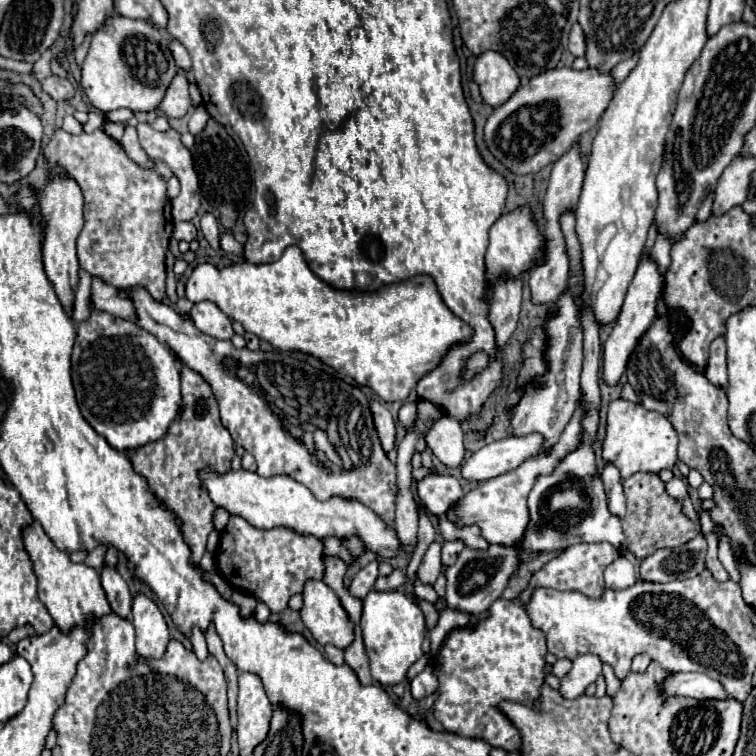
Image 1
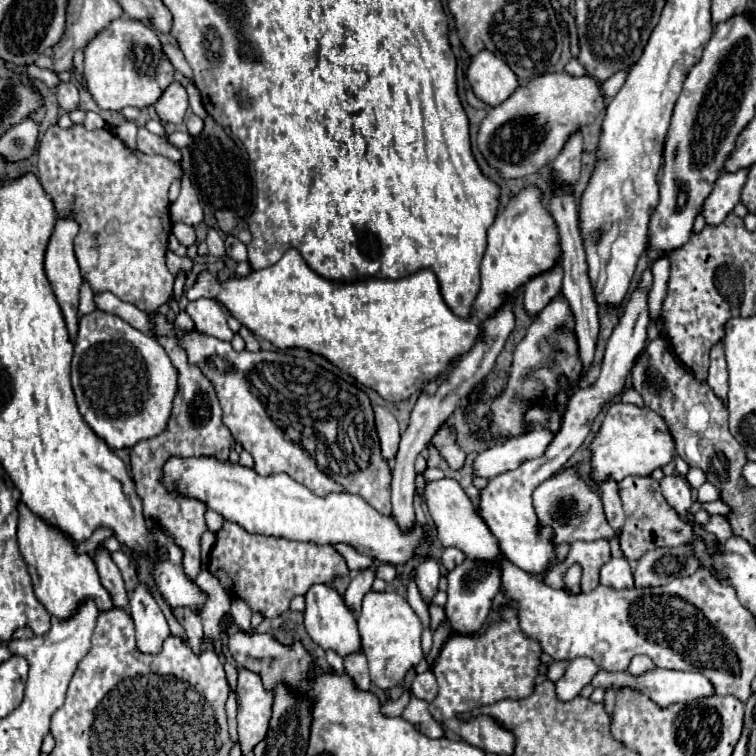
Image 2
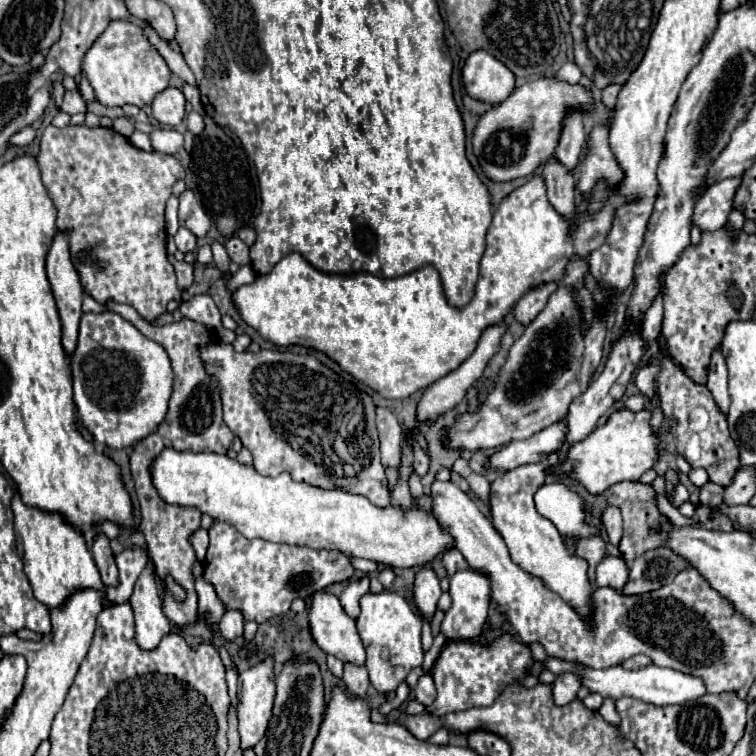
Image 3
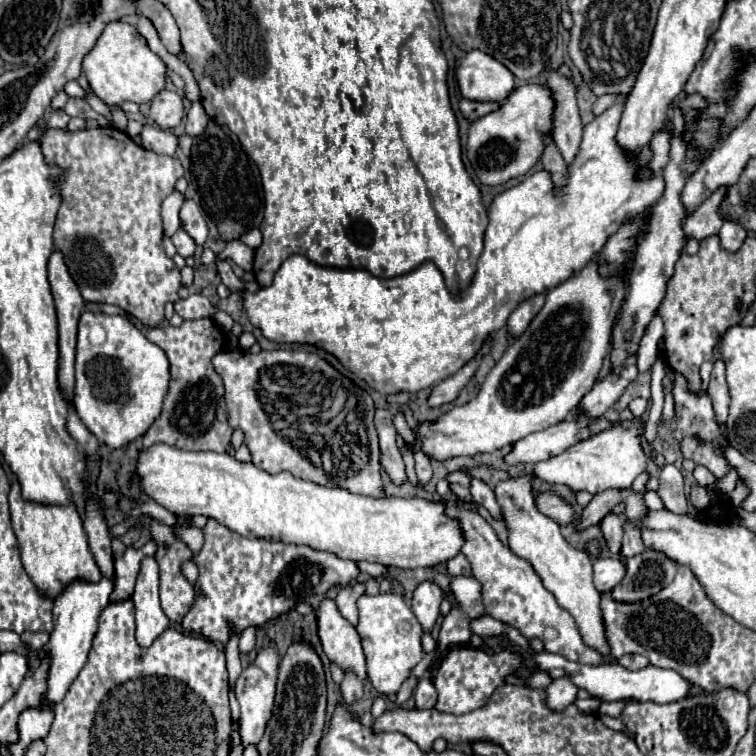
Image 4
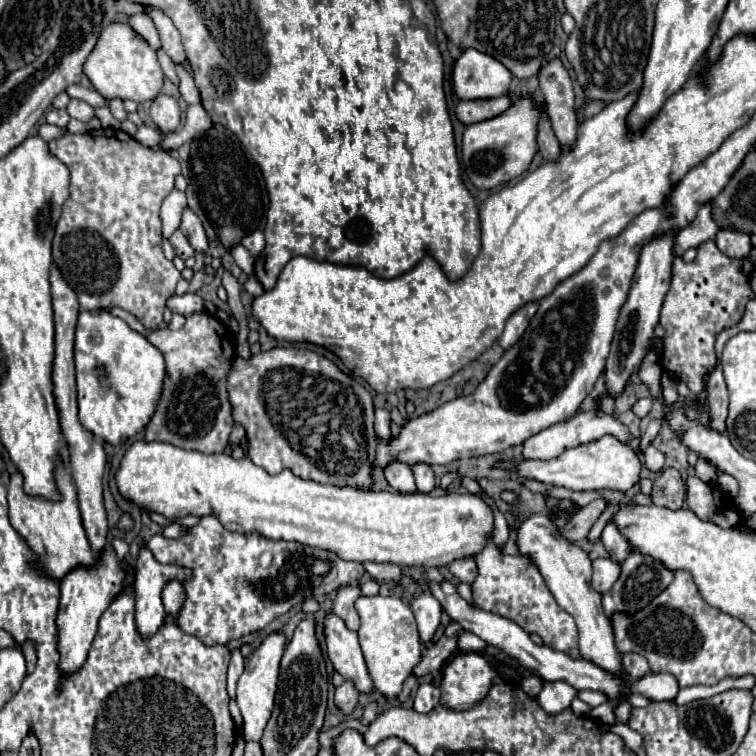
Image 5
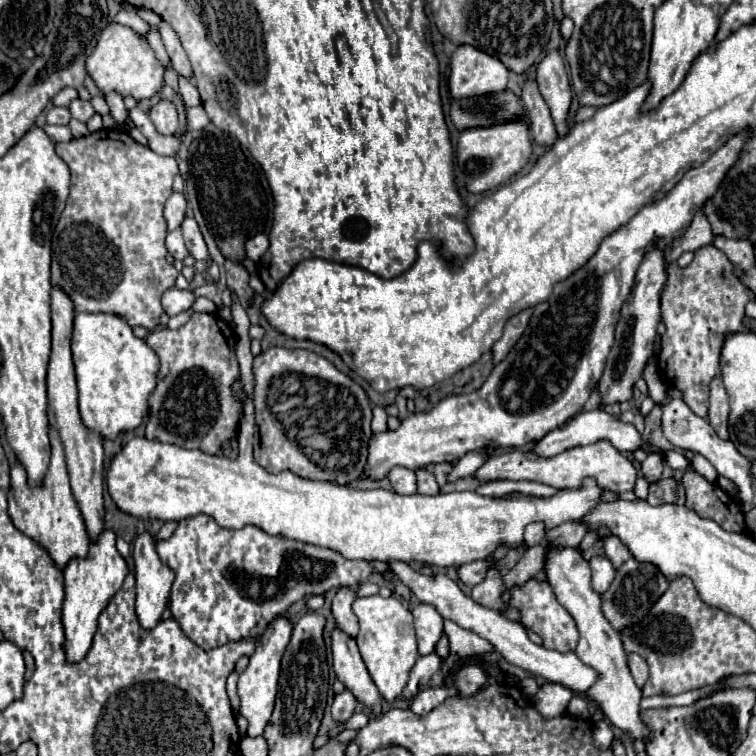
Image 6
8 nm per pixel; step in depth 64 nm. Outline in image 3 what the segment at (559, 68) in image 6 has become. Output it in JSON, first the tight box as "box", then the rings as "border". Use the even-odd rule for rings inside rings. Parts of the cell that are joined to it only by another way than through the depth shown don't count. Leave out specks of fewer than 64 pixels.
{"box":[556,108,586,170],"border":[[[572,108],[564,116],[564,128],[560,132],[560,140],[556,146],[556,158],[566,168],[574,170],[582,156],[584,142],[586,142],[586,132],[582,128],[582,114],[580,114],[580,110]]]}

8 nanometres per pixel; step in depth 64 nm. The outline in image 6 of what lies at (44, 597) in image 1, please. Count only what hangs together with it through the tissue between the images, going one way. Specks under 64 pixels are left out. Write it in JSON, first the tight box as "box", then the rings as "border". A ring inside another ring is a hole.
{"box":[8,426,90,568],"border":[[[50,426],[48,434],[50,434],[52,456],[50,456],[48,472],[40,486],[28,486],[28,476],[20,462],[16,462],[12,466],[12,470],[10,470],[12,480],[10,480],[10,492],[8,492],[8,514],[20,532],[24,532],[26,536],[40,542],[48,550],[48,554],[56,562],[56,566],[64,568],[68,564],[68,560],[72,560],[72,556],[88,554],[90,538],[88,538],[86,524],[82,520],[82,512],[70,490],[60,436],[54,426]]]}

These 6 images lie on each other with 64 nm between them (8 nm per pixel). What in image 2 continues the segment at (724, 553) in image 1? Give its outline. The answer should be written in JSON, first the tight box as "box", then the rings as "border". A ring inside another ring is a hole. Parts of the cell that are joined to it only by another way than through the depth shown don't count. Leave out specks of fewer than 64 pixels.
{"box":[701,515,733,548],"border":[[[712,515],[707,525],[701,525],[708,532],[714,532],[720,548],[723,548],[725,541],[733,535],[728,521],[721,515]]]}

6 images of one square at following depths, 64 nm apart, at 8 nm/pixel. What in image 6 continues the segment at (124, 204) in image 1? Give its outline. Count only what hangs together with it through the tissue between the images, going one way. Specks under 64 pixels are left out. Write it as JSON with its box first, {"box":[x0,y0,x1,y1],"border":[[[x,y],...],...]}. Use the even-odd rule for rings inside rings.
{"box":[52,128,178,328],"border":[[[112,128],[74,138],[68,144],[56,144],[56,154],[70,166],[72,188],[52,236],[52,284],[68,294],[76,312],[106,312],[120,316],[130,328],[158,328],[160,296],[174,286],[178,276],[178,270],[166,262],[164,238],[168,230],[162,214],[172,194],[172,178],[178,174],[176,160],[160,156],[134,142],[124,130]]]}

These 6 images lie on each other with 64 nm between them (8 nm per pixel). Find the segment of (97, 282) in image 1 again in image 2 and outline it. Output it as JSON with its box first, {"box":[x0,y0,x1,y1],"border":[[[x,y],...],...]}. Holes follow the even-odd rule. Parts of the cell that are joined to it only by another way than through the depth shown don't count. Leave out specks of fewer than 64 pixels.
{"box":[94,292,232,580],"border":[[[112,292],[96,294],[94,302],[96,302],[98,310],[116,314],[122,320],[126,320],[128,324],[132,324],[136,330],[140,330],[146,336],[152,336],[154,340],[158,340],[160,346],[170,356],[174,368],[178,370],[178,392],[176,392],[176,398],[174,398],[174,404],[172,404],[172,420],[176,424],[168,424],[166,430],[160,436],[138,442],[134,446],[134,452],[130,450],[130,468],[134,468],[136,492],[142,498],[144,516],[148,516],[148,520],[154,520],[154,524],[162,532],[168,532],[172,536],[172,540],[176,540],[176,544],[180,544],[180,548],[184,552],[184,574],[190,580],[194,580],[198,576],[198,572],[200,572],[200,536],[202,536],[202,532],[208,530],[206,520],[204,520],[206,506],[202,502],[198,502],[198,500],[184,498],[184,496],[180,496],[176,492],[168,492],[164,488],[164,484],[160,482],[162,466],[170,456],[214,456],[218,460],[228,460],[228,452],[232,448],[232,434],[222,424],[222,410],[220,410],[220,404],[218,404],[212,382],[202,374],[202,370],[196,364],[188,362],[186,350],[180,344],[180,338],[194,330],[192,318],[186,312],[180,312],[176,316],[176,322],[174,322],[174,328],[178,330],[178,334],[174,334],[174,336],[156,336],[148,314],[138,310],[134,304],[116,298]]]}

